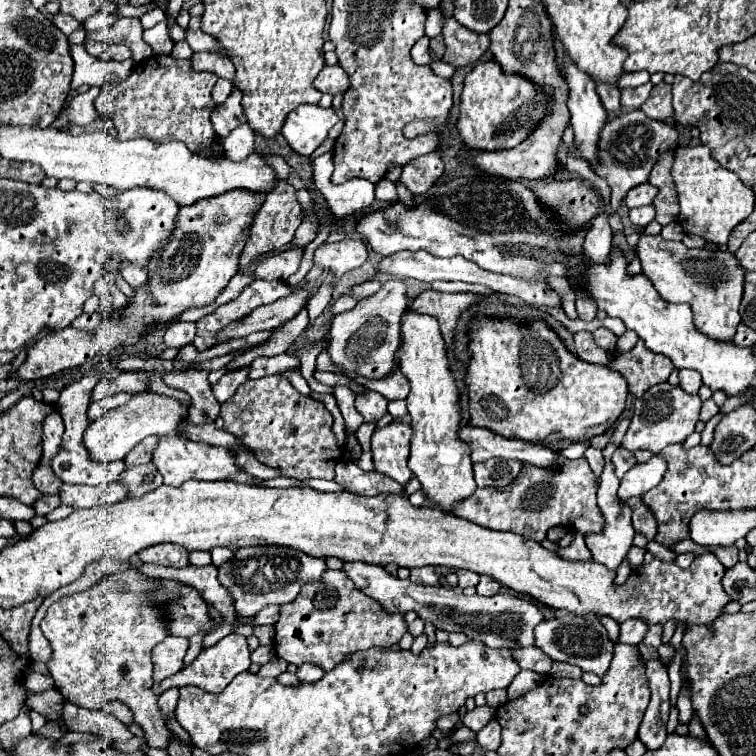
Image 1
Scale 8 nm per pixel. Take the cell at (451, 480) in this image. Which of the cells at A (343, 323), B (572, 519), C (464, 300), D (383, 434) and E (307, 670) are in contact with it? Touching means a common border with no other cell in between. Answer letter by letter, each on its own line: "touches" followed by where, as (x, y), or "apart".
A: touches (400, 327)
B: touches (462, 498)
C: touches (437, 321)
D: touches (410, 451)
E: apart

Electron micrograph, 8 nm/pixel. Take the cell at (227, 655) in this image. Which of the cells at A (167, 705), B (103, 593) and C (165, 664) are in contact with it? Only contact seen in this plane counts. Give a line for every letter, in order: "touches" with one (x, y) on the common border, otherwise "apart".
A: touches (169, 687)
B: touches (153, 691)
C: touches (169, 676)

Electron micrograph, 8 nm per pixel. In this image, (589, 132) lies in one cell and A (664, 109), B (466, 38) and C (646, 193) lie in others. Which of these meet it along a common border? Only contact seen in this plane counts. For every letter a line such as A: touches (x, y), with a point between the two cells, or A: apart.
A: apart
B: apart
C: apart

